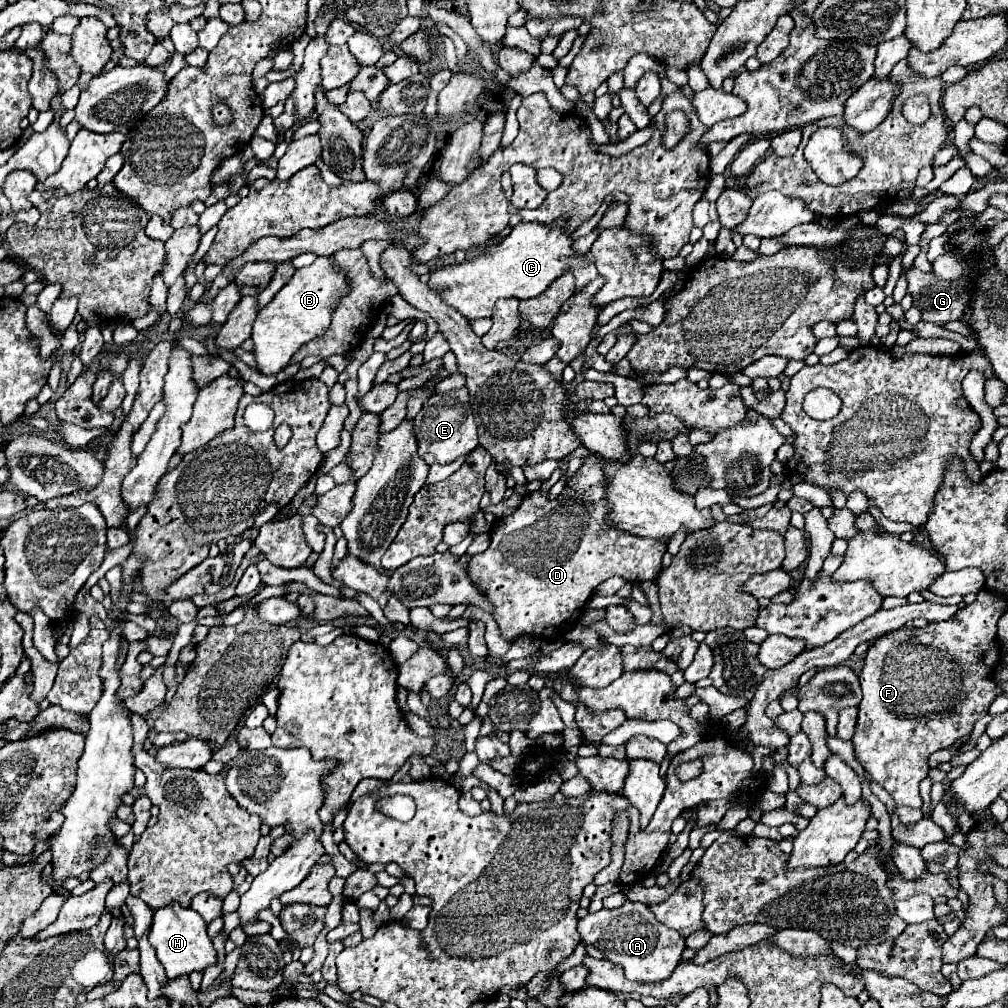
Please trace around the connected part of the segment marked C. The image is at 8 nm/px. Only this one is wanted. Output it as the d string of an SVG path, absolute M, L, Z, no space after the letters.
M564 214L558 222L546 226L540 222L520 222L512 228L512 234L506 236L500 244L486 248L478 258L464 260L456 266L444 266L430 274L430 288L438 290L440 284L448 284L450 290L438 290L442 300L450 304L454 310L466 316L466 320L474 318L490 318L494 312L494 304L498 298L534 298L542 294L556 278L570 272L570 264L560 258L582 258L594 264L594 256L590 252L576 254L572 250L572 236L566 232L566 222L570 220Z

